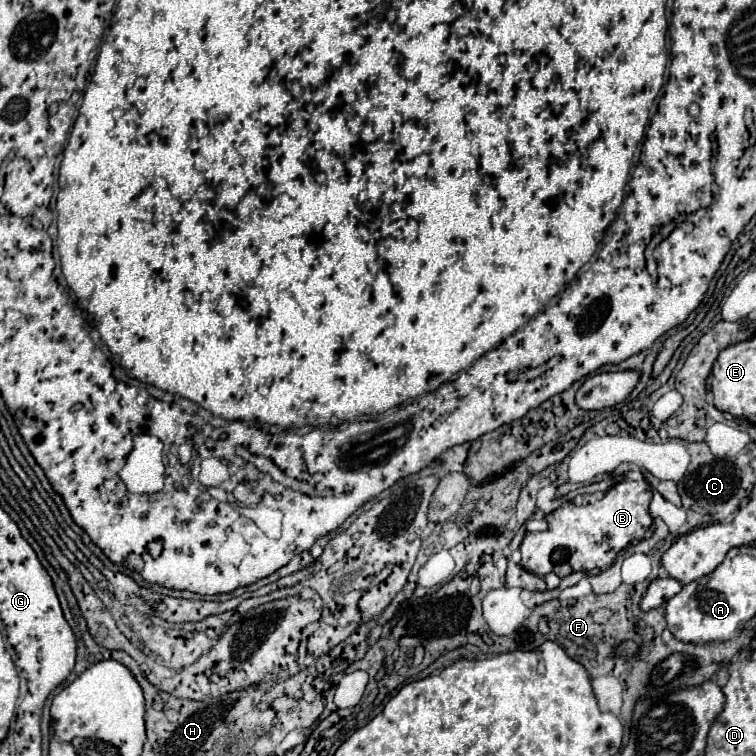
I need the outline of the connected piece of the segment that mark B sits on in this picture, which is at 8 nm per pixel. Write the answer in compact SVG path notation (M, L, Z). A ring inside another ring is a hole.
M628 477L604 493L576 495L574 499L566 501L558 513L546 515L546 521L550 523L548 531L528 533L524 537L520 545L522 567L540 577L546 573L558 573L560 577L566 577L566 567L572 571L610 567L616 555L624 551L632 541L642 539L652 525L652 517L648 513L650 499L652 487L644 479L632 481ZM556 551L560 551L560 555L556 555Z

